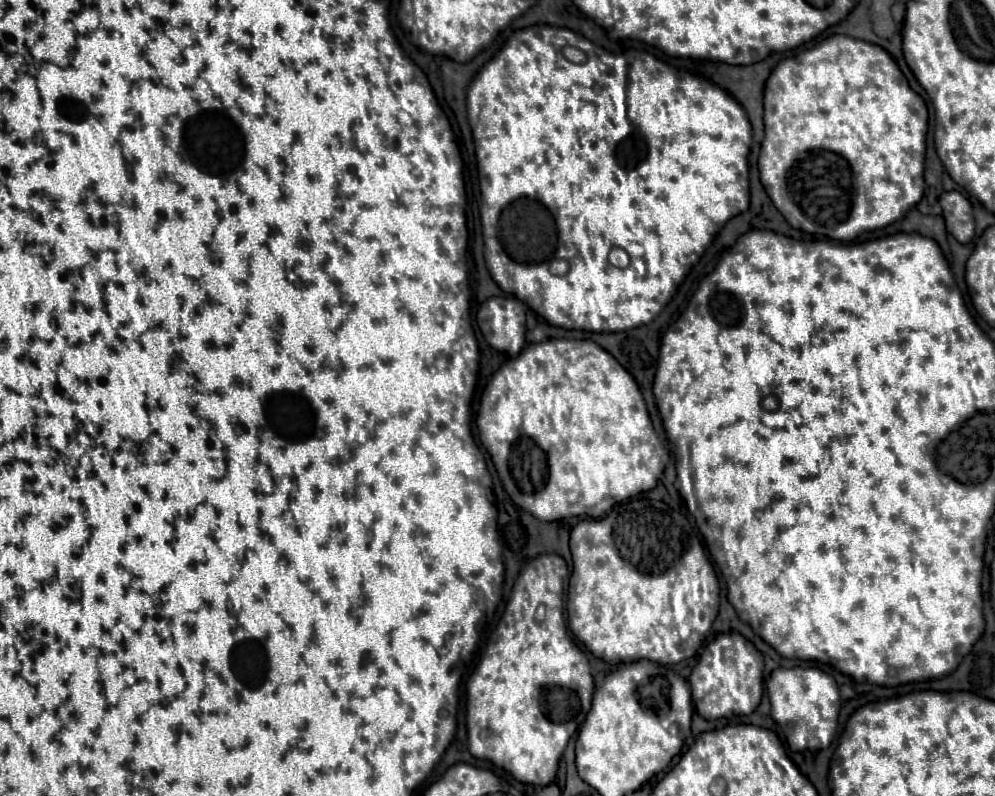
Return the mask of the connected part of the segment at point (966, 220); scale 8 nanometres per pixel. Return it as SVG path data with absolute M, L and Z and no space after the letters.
M950 190L940 196L940 206L946 220L946 230L960 244L968 244L974 236L974 214L968 198L958 190Z

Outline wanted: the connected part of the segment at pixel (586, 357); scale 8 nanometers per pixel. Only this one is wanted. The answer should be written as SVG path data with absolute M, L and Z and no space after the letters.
M546 340L524 348L484 388L476 426L512 502L544 522L570 516L604 516L614 504L652 490L669 458L652 428L636 380L592 340Z

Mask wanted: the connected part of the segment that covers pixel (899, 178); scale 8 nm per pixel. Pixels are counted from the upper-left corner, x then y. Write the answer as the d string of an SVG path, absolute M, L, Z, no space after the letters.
M832 36L813 48L804 50L798 56L784 58L772 70L764 88L764 124L766 138L762 142L762 152L758 158L760 180L774 202L774 206L782 212L790 226L800 228L808 234L822 234L834 240L854 240L858 234L868 230L884 228L896 220L900 220L912 206L916 206L924 192L924 154L926 154L926 130L928 130L928 110L924 100L908 86L904 74L898 70L892 56L870 42L856 40L850 36Z

